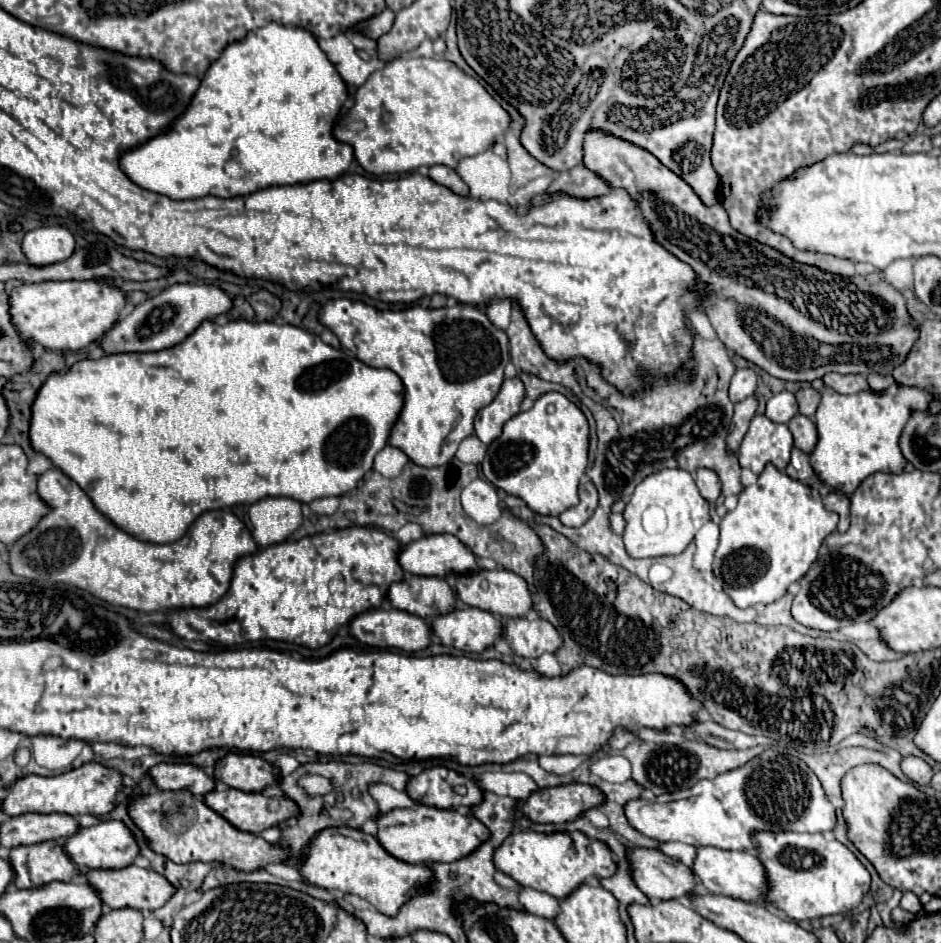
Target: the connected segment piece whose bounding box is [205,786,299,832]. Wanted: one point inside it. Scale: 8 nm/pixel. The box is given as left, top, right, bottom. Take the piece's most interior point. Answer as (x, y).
(251, 812)

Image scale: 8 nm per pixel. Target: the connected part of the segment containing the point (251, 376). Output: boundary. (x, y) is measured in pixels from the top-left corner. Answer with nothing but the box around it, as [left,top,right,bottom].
[29,320,403,542]

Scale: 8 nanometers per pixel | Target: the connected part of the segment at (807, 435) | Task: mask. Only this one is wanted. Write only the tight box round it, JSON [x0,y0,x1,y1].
[787,414,819,454]

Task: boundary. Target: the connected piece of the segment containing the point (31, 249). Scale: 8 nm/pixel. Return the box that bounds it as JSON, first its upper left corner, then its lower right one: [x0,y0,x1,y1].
[21,226,75,266]

